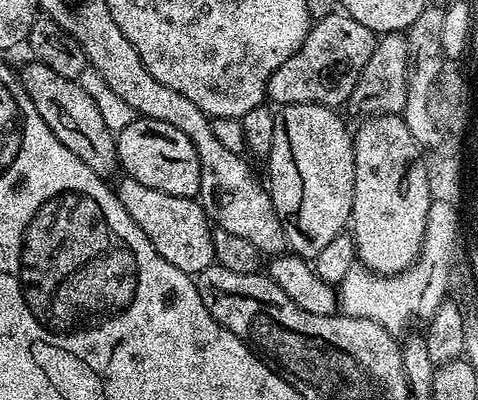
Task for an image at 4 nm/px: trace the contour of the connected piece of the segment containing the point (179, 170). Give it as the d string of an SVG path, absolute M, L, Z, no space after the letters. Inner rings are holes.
M136 117L116 134L116 161L119 169L124 170L123 173L127 177L138 180L138 184L146 188L154 188L158 192L183 198L196 198L200 193L200 161L196 146L190 140L190 136L186 136L186 132L178 132L174 124L166 124L157 118Z

